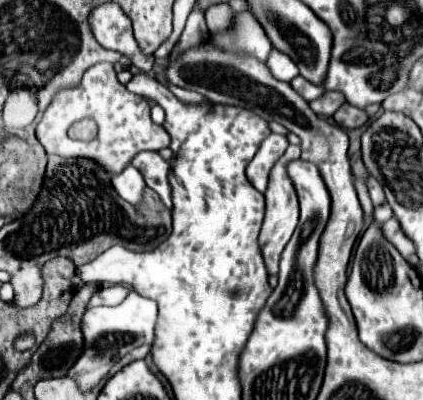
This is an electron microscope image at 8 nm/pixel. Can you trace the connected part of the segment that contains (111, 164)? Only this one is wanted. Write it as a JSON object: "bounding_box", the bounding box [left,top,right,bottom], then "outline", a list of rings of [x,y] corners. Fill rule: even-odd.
{"bounding_box":[37,63,171,175],"outline":[[[97,63],[79,81],[77,87],[71,89],[61,89],[51,105],[47,107],[43,119],[39,121],[37,127],[37,137],[43,139],[43,147],[47,153],[55,153],[61,157],[87,157],[95,161],[97,165],[103,165],[103,169],[109,169],[111,175],[121,173],[135,153],[141,151],[161,151],[169,147],[171,137],[167,131],[151,121],[149,113],[151,105],[147,103],[145,97],[133,95],[117,81],[117,73],[113,65],[107,63]],[[83,117],[93,117],[99,125],[99,133],[93,141],[73,141],[67,139],[67,127],[71,127],[73,121],[79,121]]]}

